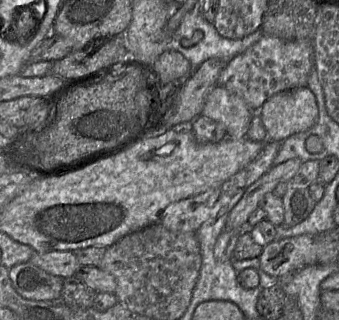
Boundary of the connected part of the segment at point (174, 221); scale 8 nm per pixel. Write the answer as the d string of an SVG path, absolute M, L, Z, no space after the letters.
M213 188L172 203L164 210L158 223L174 233L196 232L209 217L220 194L221 188Z

